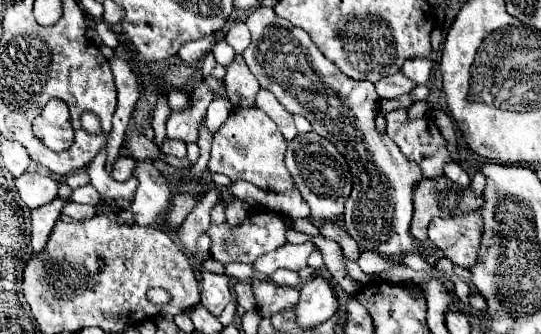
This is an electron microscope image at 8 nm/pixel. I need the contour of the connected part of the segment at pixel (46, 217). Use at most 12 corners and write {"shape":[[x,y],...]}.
{"shape":[[66,201],[32,209],[32,247],[44,251]]}

